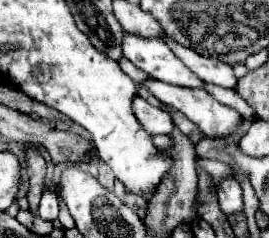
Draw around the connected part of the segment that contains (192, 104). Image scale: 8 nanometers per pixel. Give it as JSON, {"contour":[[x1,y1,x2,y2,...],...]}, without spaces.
{"contour":[[147,78,137,86,147,88,157,100,183,112,209,138,227,136,243,120,233,108,219,104,201,88,181,88,155,78]]}

